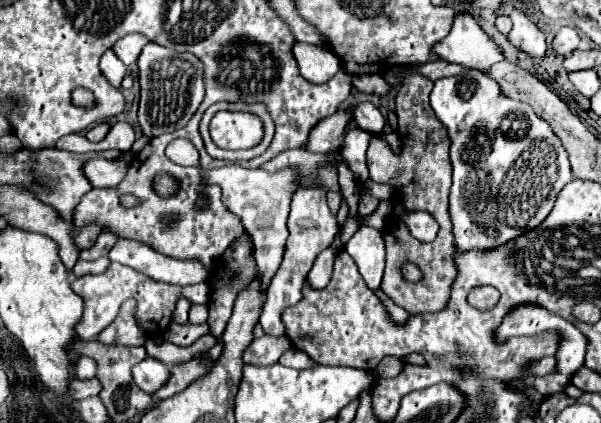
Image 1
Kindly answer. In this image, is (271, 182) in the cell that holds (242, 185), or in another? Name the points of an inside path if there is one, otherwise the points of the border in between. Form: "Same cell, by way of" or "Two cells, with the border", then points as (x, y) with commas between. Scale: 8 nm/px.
Same cell, by way of (256, 182)

